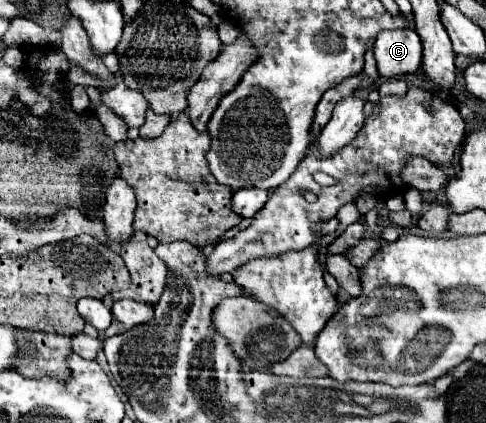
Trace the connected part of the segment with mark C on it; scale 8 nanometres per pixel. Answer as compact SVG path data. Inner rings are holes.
M411 27L381 31L375 41L373 53L381 77L395 79L401 75L409 75L419 69L421 39Z

